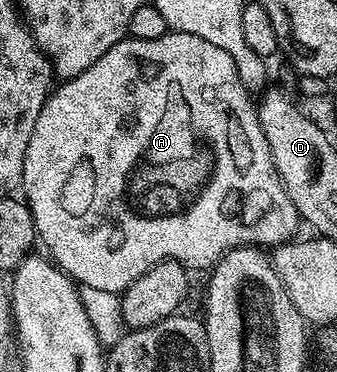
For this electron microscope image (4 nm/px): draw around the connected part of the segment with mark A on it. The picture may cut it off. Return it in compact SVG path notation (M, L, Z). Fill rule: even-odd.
M171 30L162 38L125 38L110 46L110 50L106 50L94 66L82 70L82 74L63 81L59 86L61 88L57 87L42 106L38 122L34 122L34 134L30 134L30 146L26 146L22 192L25 192L23 195L36 223L39 243L48 247L47 255L56 267L68 273L77 285L95 286L97 290L123 294L134 281L142 278L142 274L146 274L146 270L150 270L150 266L163 260L177 260L189 270L208 270L235 248L287 244L297 235L296 227L301 227L301 218L274 170L270 146L258 122L253 93L242 82L238 66L234 66L234 58L230 58L226 50L206 42L206 38L198 38L198 34Z

